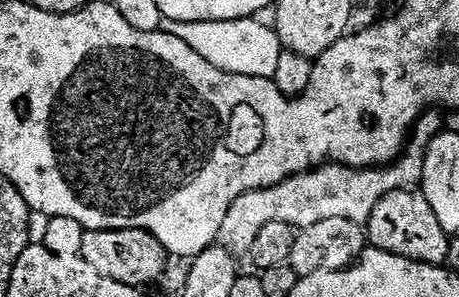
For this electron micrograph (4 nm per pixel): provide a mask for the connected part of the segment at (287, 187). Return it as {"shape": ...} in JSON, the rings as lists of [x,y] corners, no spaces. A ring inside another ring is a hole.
{"shape":[[[427,110],[415,123],[402,154],[385,167],[344,167],[341,163],[327,162],[321,167],[315,167],[313,171],[304,172],[303,175],[292,175],[275,187],[249,191],[236,197],[218,234],[221,246],[233,251],[235,256],[245,256],[255,244],[260,229],[272,221],[286,222],[295,229],[312,226],[318,221],[331,220],[332,217],[366,224],[372,217],[372,209],[376,209],[376,205],[380,205],[380,201],[384,201],[388,193],[414,189],[421,184],[426,149],[435,135],[443,130],[442,115],[441,110]]]}

